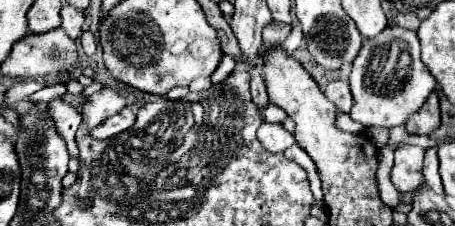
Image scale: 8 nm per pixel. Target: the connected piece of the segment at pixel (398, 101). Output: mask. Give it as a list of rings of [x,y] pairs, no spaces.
[[[388,25],[380,35],[362,43],[362,49],[352,65],[350,91],[354,105],[350,117],[364,127],[396,127],[404,125],[408,115],[416,113],[432,93],[436,79],[420,61],[420,43],[416,31],[400,25]]]

